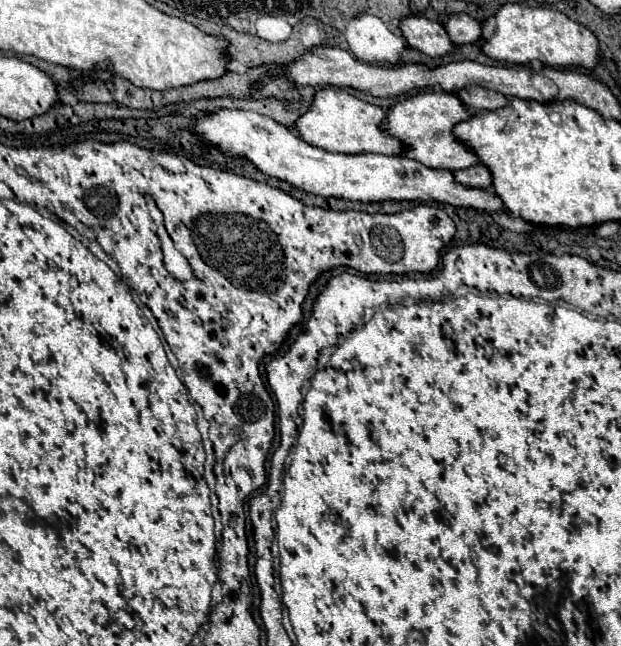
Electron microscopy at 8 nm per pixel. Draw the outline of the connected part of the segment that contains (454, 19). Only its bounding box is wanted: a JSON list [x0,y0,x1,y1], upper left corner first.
[446,14,482,46]

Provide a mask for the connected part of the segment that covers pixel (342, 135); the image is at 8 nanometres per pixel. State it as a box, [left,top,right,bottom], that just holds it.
[294,88,402,156]

